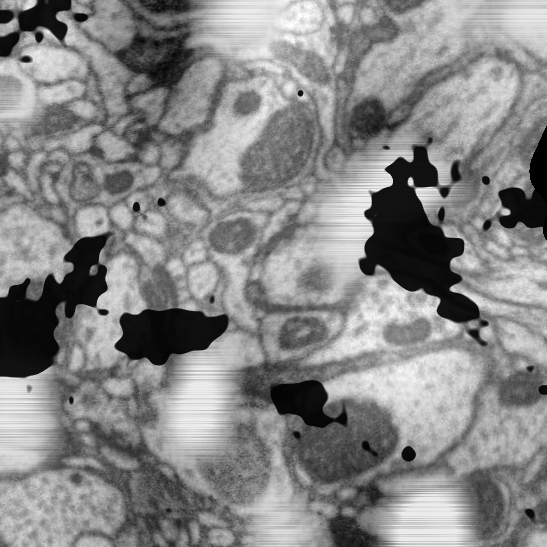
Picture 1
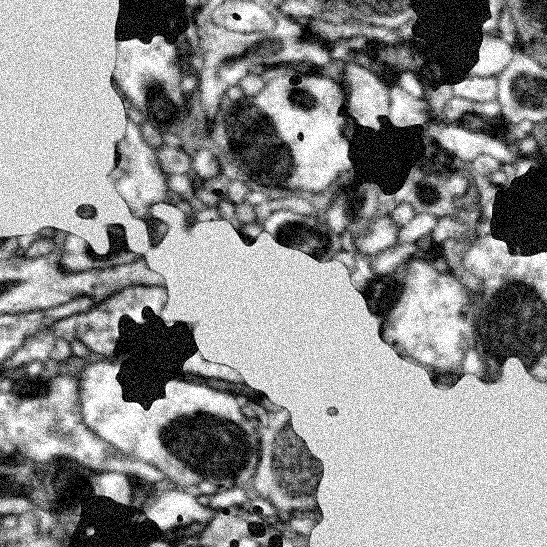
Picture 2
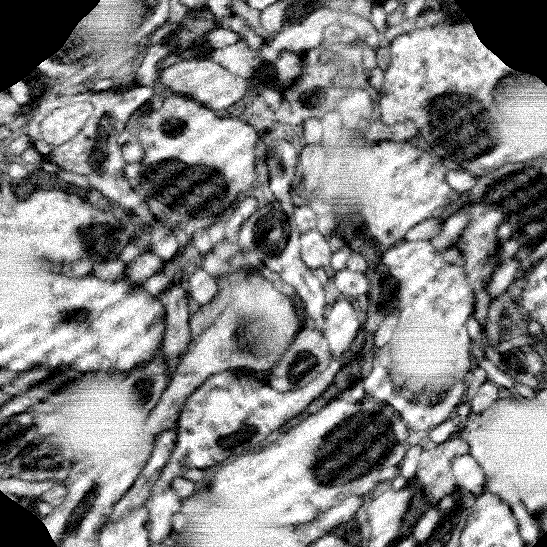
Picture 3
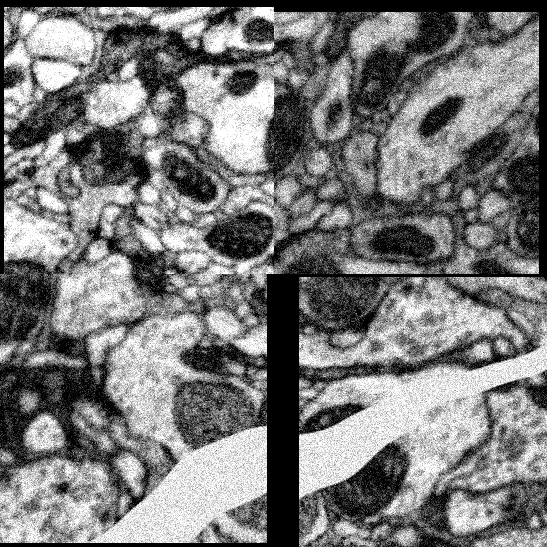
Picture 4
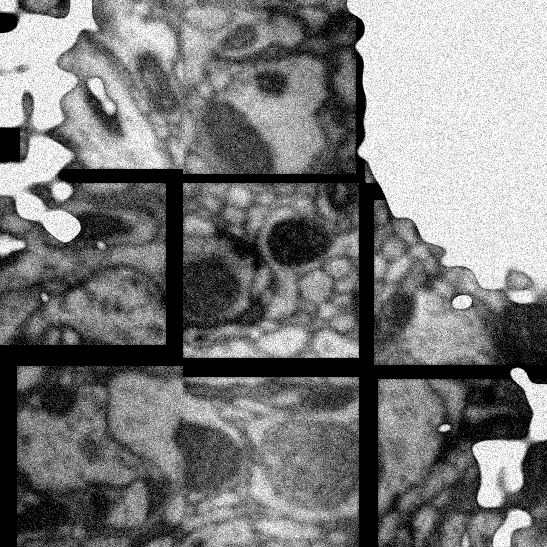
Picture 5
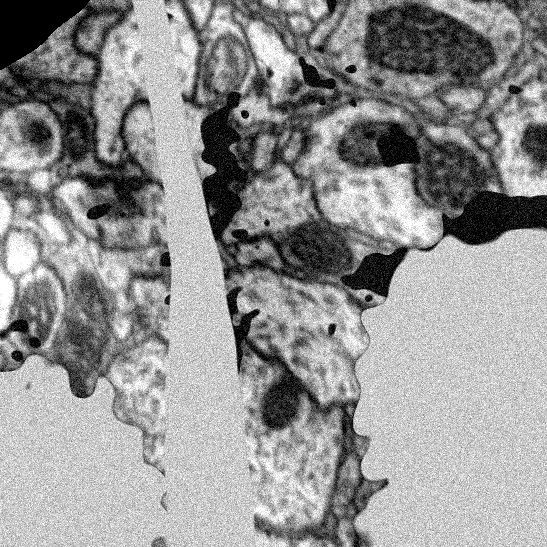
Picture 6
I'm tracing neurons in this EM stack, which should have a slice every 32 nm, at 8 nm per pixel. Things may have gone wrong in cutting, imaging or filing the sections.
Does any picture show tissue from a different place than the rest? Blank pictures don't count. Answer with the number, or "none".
6

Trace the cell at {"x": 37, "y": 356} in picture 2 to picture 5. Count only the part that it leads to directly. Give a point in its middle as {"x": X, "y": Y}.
{"x": 122, "y": 307}

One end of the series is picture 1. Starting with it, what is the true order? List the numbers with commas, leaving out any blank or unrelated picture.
1, 3, 2, 5, 4

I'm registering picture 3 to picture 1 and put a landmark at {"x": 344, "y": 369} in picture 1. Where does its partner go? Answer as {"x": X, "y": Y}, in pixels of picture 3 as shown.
{"x": 306, "y": 417}

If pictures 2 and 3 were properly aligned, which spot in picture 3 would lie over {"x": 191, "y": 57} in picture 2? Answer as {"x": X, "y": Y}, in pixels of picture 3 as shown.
{"x": 73, "y": 180}

